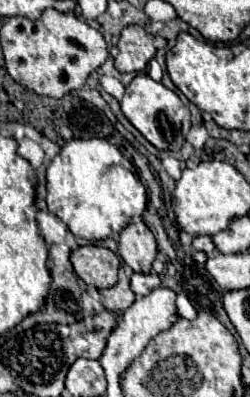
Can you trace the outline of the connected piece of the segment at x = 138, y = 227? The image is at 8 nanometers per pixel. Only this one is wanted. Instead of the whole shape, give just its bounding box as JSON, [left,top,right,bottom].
[118,219,156,273]

